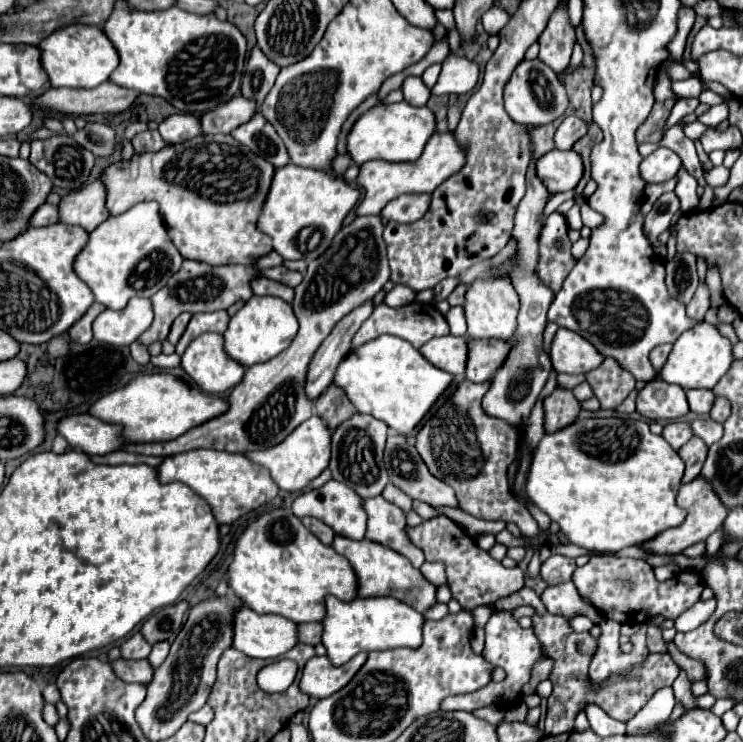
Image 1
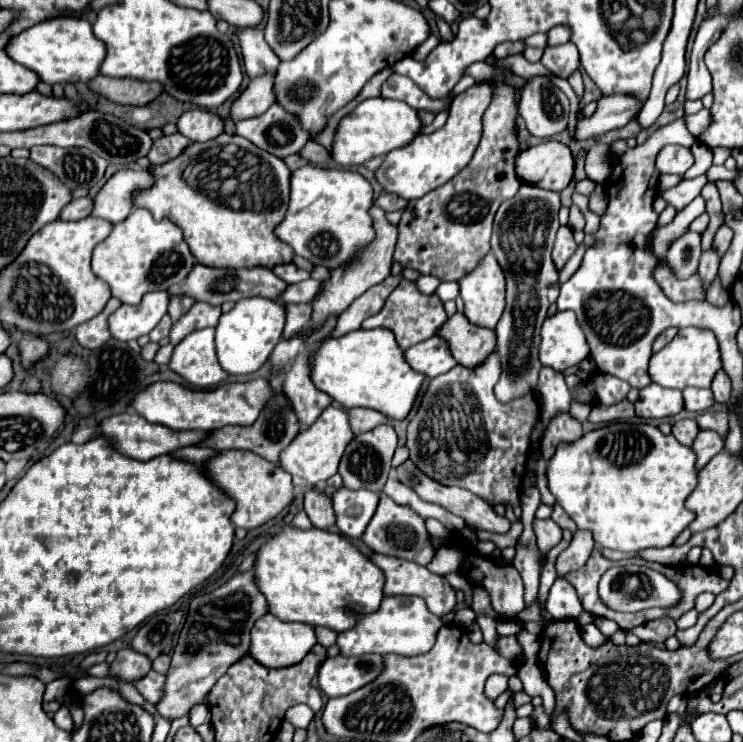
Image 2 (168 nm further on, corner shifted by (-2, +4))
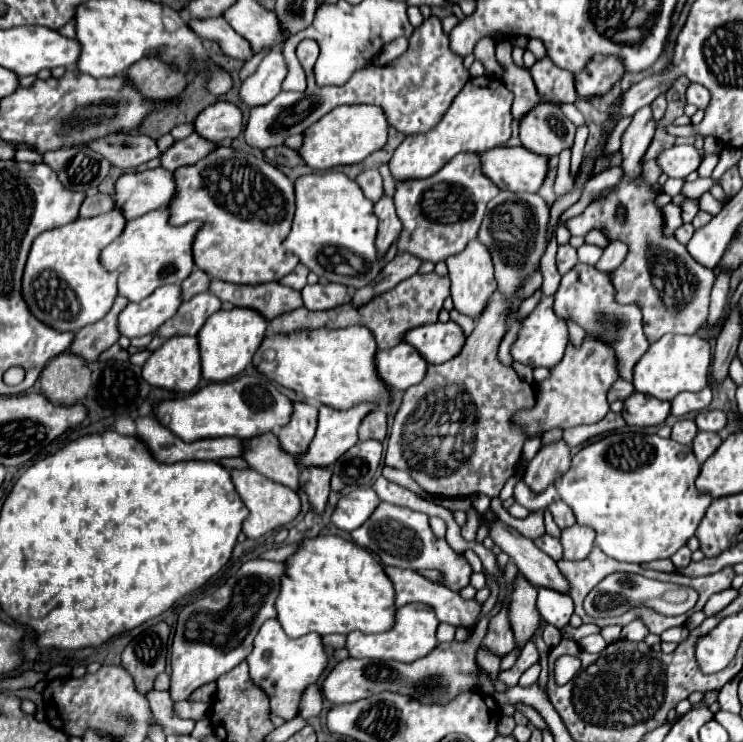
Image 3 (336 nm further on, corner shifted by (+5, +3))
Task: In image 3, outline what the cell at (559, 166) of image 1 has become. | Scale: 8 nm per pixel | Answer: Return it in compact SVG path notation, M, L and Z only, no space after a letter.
M501 145L479 153L479 161L481 173L491 179L499 191L537 193L547 175L547 159L523 147Z

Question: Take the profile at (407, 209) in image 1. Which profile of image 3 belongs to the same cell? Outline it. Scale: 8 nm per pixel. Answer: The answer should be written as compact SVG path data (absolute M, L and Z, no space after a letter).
M369 169L369 171L363 171L361 175L355 177L355 181L361 185L363 193L367 199L371 199L373 203L383 195L383 179L379 175L377 169Z

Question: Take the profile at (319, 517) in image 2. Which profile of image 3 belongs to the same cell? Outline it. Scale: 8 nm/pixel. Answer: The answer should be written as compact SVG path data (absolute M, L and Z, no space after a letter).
M307 467L301 471L301 487L309 497L311 507L317 513L323 513L327 497L329 497L329 481L331 471L327 467Z

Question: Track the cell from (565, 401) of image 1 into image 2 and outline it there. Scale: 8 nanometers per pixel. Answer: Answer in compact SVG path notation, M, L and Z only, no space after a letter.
M558 412L550 420L548 428L544 430L544 436L540 442L544 460L548 460L554 454L554 450L560 442L574 442L580 436L582 436L582 422L572 418L570 412Z

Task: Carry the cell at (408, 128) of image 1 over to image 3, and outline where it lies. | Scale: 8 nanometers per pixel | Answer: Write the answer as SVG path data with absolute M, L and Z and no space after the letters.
M343 105L333 109L331 113L323 115L317 123L303 131L303 145L299 147L299 155L305 165L311 169L331 169L339 165L353 165L361 163L367 155L381 149L387 143L387 129L385 115L381 107L373 105Z

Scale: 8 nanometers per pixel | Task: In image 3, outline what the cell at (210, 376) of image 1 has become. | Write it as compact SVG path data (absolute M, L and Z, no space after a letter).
M175 337L163 343L141 367L141 377L151 387L189 393L201 379L201 363L195 337Z

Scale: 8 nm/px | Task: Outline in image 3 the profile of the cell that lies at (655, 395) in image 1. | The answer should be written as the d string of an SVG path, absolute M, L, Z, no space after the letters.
M635 391L633 395L629 395L629 399L623 401L621 415L627 421L627 425L651 427L651 425L661 425L669 415L669 411L671 411L669 403Z

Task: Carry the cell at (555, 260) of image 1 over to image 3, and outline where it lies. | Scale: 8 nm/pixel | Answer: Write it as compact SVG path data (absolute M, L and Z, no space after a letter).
M561 245L559 251L557 251L557 267L559 267L559 273L565 275L575 265L577 265L577 251L571 245Z

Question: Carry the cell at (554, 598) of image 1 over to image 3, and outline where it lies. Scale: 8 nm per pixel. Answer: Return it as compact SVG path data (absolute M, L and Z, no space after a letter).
M539 589L537 609L545 623L551 623L557 629L561 629L563 625L569 623L573 615L573 599L569 595L557 595L557 591Z

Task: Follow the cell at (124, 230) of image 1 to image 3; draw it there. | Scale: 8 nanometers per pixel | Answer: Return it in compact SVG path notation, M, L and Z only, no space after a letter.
M157 209L157 211L149 211L149 215L141 215L133 221L127 223L123 235L119 235L113 243L109 243L109 247L105 247L101 251L101 263L107 271L115 271L119 275L119 295L127 297L129 301L143 301L145 297L149 297L157 287L167 285L167 283L181 283L183 279L187 279L193 271L193 239L197 235L197 231L201 229L201 221L191 221L185 225L171 225L169 223L169 209Z

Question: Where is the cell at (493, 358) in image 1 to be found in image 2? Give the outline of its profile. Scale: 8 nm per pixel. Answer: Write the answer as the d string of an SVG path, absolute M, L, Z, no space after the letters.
M460 312L448 318L438 336L448 338L456 362L466 368L476 368L484 364L484 360L496 350L496 332L472 326Z

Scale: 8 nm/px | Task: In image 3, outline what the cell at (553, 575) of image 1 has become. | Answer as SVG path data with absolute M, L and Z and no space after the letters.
M573 525L561 531L561 545L563 545L565 559L569 561L585 559L595 545L595 531L585 525Z

